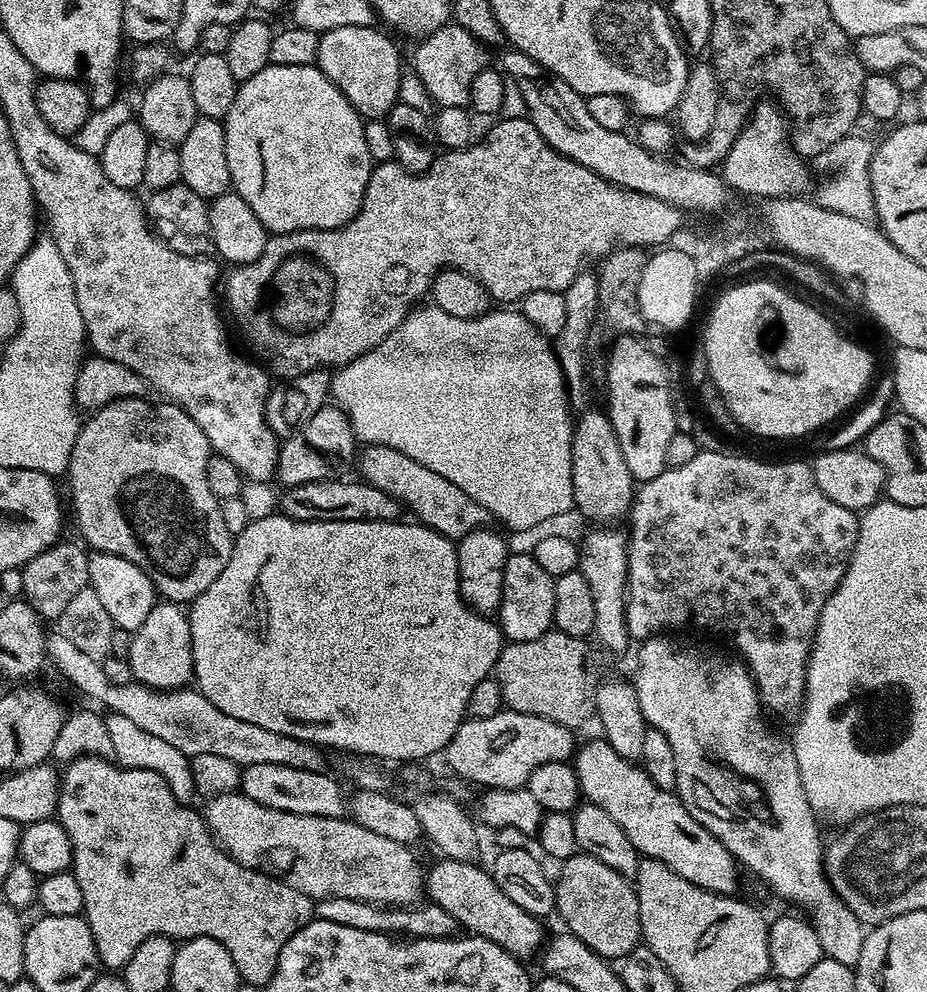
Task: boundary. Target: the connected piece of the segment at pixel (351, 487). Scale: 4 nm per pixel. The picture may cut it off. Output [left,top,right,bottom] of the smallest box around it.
[278,478,398,522]

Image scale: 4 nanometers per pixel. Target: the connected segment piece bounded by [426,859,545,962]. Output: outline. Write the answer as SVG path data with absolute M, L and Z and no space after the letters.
M441 859L439 863L427 869L426 892L431 903L452 914L461 929L494 942L521 962L528 962L539 950L540 943L542 948L545 940L544 928L540 924L543 923L522 910L522 906L510 902L510 898L498 890L491 871L484 869L483 872L476 862Z

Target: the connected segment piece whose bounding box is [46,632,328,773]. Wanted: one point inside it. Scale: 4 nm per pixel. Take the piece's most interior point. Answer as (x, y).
(187, 720)

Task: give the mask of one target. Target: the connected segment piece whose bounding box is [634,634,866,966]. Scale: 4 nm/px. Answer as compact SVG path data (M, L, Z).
M653 634L637 647L640 649L636 652L636 678L634 678L634 685L636 687L638 705L642 708L646 724L657 728L657 730L664 734L666 742L670 742L670 750L674 750L676 792L681 802L688 807L690 814L698 823L706 826L706 830L710 830L710 834L714 834L714 838L718 838L718 842L722 842L722 846L726 846L726 850L730 850L730 854L736 860L737 865L743 866L745 869L748 867L762 883L769 884L772 887L774 895L781 896L782 899L789 900L790 903L797 904L801 908L799 911L805 917L810 918L812 929L818 934L818 942L822 946L824 956L827 959L834 962L842 962L849 966L856 965L858 954L862 954L866 928L865 925L861 924L860 919L844 905L840 900L840 895L832 889L832 884L828 881L826 848L825 845L820 845L820 828L816 825L818 817L813 812L810 802L806 798L806 790L802 786L802 778L798 774L798 762L792 749L791 739L787 735L779 736L768 725L767 718L769 719L769 717L766 715L764 701L760 699L760 692L756 689L756 680L752 677L752 672L748 669L748 665L744 663L743 659L737 658L735 655L732 655L733 657L704 656L702 649L687 648L686 645L679 644L678 641L671 640L668 636L671 635Z

